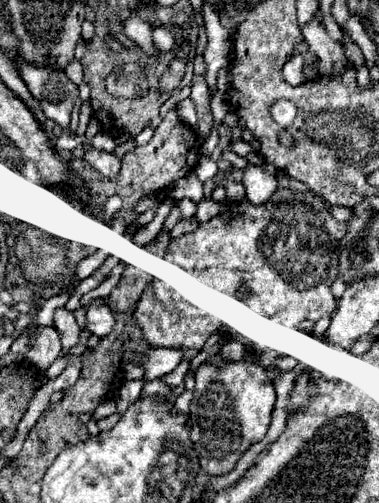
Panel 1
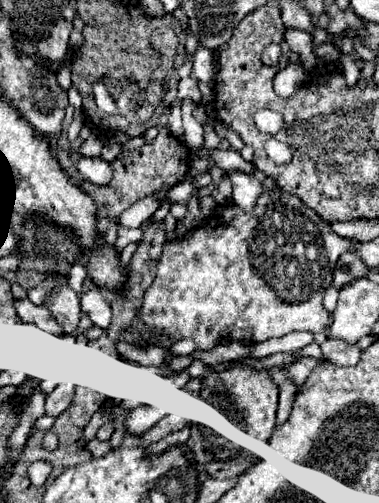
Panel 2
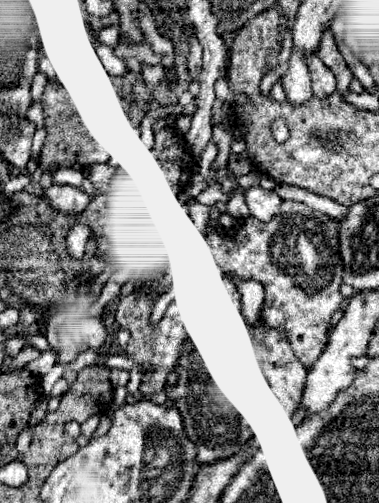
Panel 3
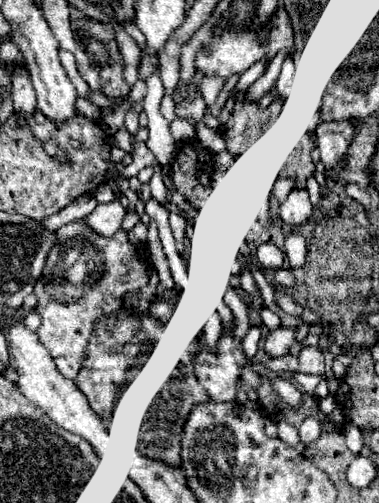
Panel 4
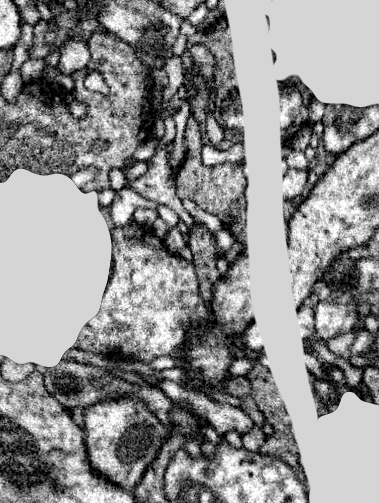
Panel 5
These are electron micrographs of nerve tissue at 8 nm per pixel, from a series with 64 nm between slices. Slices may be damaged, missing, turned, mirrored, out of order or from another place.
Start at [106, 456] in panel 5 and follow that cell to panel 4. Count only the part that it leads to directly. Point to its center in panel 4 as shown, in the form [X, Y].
[129, 373]

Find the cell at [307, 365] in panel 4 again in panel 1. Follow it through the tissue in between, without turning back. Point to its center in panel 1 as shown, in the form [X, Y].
[63, 321]

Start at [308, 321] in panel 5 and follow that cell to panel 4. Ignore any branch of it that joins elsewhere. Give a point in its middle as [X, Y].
[279, 343]

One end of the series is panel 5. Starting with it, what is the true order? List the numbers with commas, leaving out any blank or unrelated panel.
5, 2, 1, 3, 4

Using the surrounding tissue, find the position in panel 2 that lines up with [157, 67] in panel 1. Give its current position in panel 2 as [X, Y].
[147, 81]

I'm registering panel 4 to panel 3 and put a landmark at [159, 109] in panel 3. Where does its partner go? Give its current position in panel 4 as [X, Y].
[204, 113]

